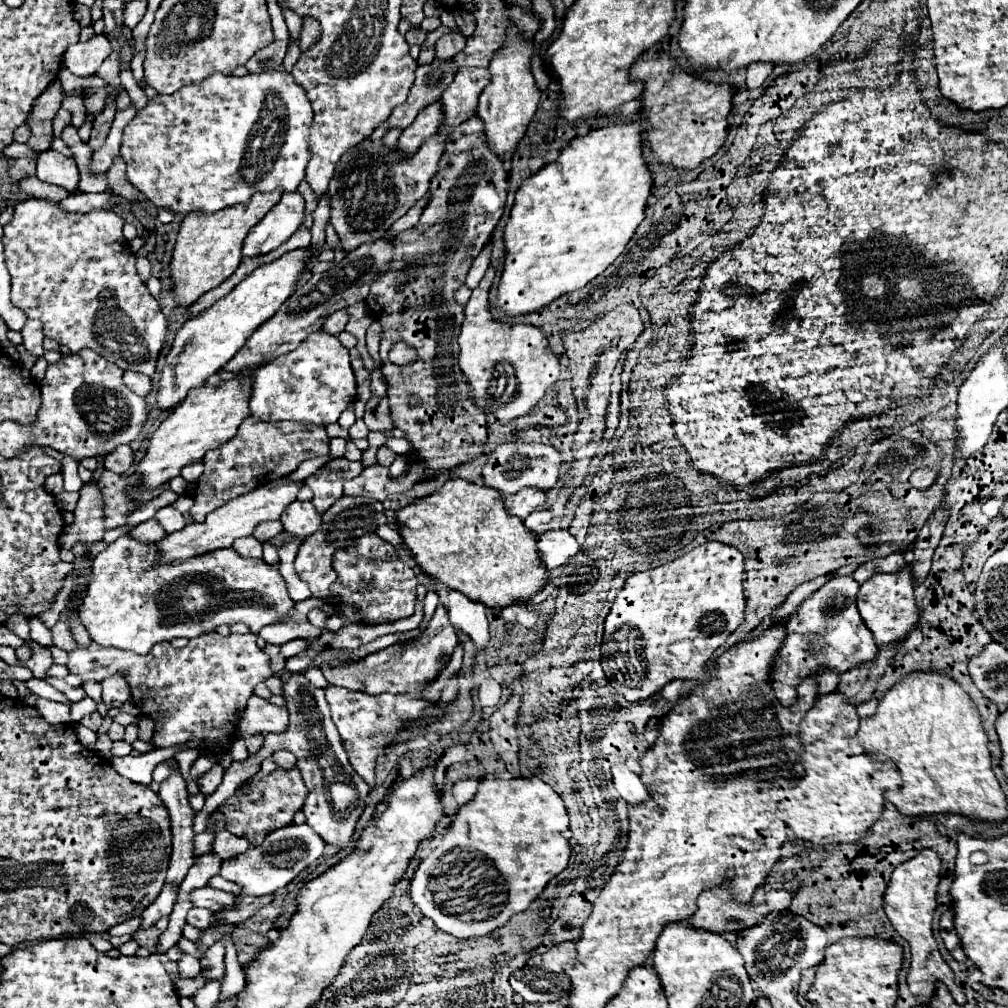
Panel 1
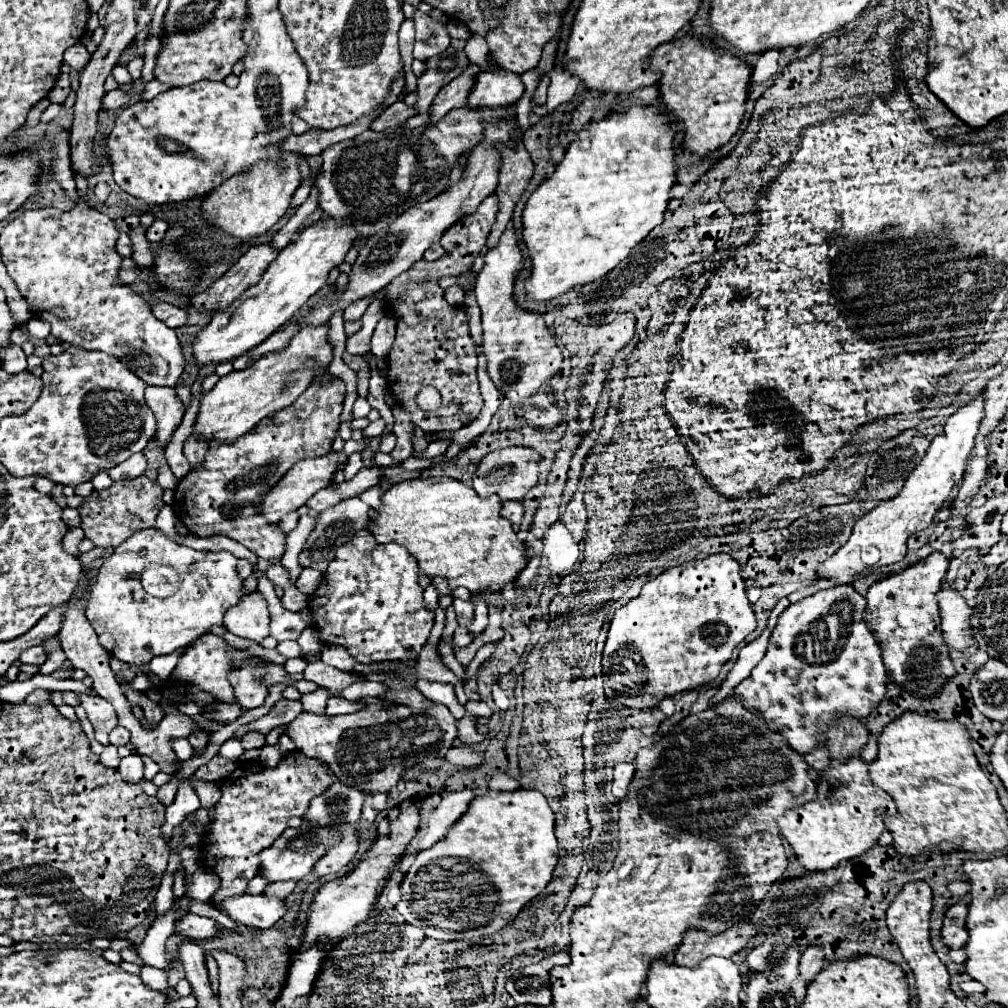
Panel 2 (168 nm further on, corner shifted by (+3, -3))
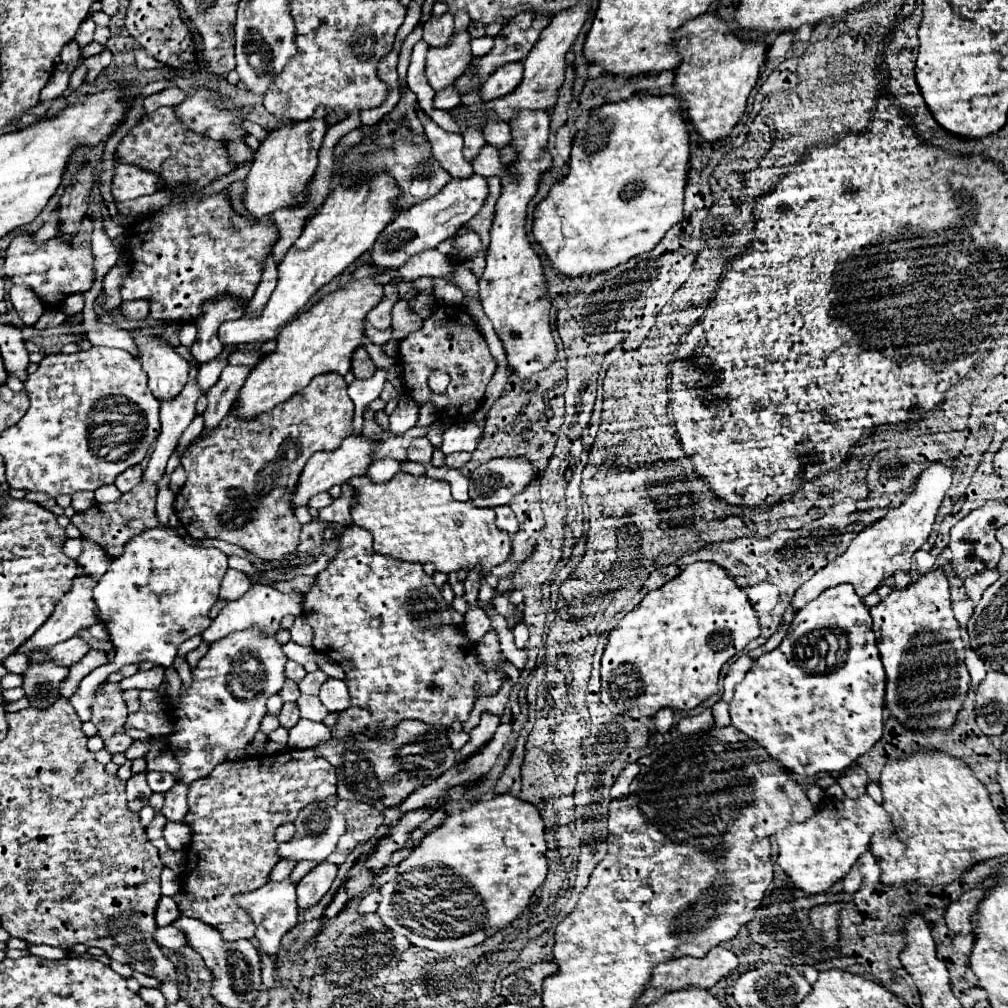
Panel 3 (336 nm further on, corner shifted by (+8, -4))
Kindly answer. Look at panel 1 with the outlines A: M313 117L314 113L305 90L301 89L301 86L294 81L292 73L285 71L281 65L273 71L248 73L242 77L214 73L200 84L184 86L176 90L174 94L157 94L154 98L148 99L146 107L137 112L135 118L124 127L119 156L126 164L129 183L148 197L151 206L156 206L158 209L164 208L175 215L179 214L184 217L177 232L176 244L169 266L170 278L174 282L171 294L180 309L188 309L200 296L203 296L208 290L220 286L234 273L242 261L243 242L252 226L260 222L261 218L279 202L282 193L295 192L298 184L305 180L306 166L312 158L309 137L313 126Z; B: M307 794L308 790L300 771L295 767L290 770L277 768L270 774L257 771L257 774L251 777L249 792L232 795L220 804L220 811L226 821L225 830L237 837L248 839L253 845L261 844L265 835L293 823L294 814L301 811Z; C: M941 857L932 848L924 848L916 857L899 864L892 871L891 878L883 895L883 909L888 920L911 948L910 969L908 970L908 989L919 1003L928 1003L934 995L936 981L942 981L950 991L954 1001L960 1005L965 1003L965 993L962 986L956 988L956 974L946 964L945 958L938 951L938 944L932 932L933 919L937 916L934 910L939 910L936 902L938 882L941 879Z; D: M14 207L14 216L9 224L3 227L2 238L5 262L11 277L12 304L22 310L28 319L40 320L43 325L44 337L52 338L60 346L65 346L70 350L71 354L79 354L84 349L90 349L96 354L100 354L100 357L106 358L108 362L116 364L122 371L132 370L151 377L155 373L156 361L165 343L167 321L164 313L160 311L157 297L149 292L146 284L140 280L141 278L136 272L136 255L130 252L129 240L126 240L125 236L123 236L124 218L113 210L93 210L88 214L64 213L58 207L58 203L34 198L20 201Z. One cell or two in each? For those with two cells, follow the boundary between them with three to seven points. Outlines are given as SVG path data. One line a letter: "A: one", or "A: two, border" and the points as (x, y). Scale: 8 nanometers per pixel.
A: two, border (281, 193), (257, 192), (238, 204), (214, 212), (192, 212), (184, 217)
B: one
C: one
D: one

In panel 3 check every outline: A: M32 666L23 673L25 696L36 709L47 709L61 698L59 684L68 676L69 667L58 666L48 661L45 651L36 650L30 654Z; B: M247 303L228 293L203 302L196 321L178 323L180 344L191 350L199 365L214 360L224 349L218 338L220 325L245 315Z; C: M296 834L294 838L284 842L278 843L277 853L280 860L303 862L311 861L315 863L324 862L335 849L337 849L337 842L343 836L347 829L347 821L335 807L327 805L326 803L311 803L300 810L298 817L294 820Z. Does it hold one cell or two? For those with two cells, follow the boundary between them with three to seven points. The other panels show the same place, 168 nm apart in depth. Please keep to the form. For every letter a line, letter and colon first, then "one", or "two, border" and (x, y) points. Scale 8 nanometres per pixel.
A: one
B: two, border (193, 321), (196, 335), (189, 348)
C: one

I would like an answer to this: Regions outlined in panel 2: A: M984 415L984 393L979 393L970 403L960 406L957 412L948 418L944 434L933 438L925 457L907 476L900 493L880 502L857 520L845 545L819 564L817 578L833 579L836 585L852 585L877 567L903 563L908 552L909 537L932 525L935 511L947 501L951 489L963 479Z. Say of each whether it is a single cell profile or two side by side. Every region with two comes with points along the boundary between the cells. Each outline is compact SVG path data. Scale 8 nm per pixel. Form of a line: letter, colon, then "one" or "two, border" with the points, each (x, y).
A: one

